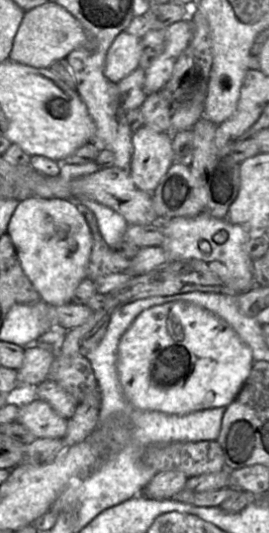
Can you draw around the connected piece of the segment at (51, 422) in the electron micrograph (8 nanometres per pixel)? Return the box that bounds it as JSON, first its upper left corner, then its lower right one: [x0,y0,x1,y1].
[17,400,67,438]

